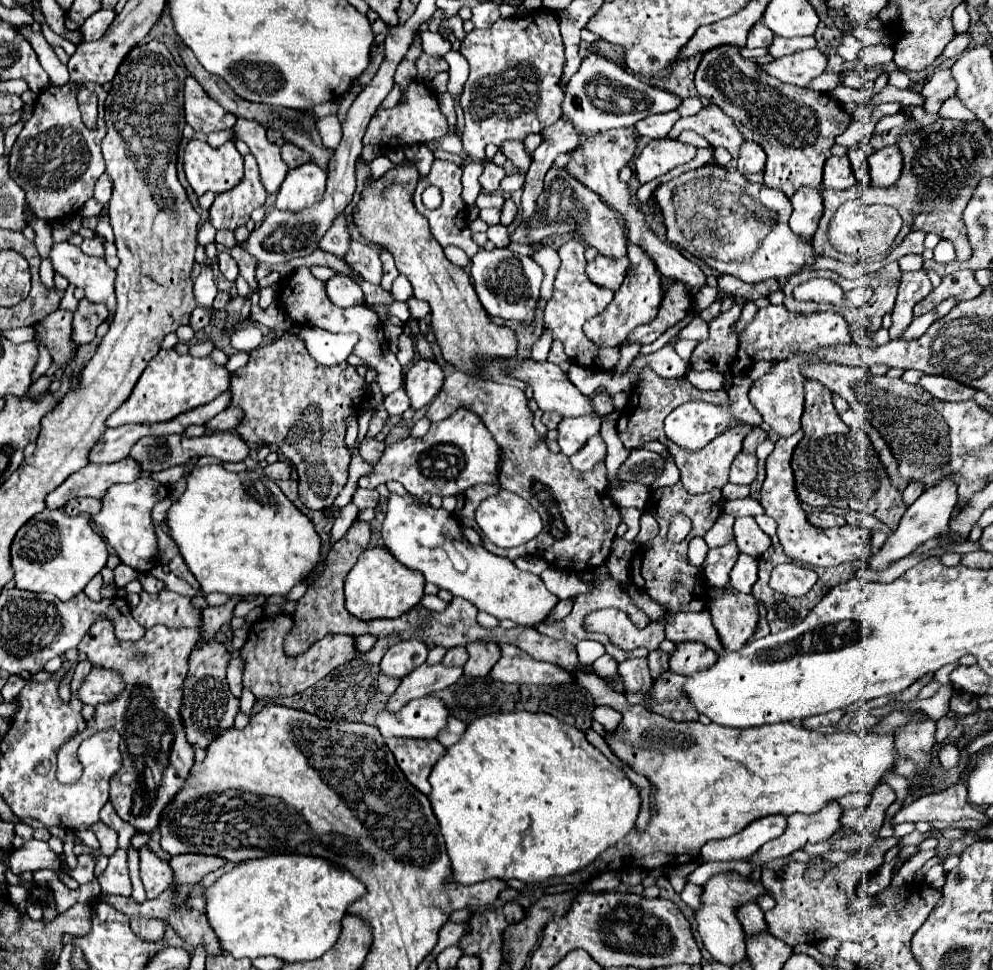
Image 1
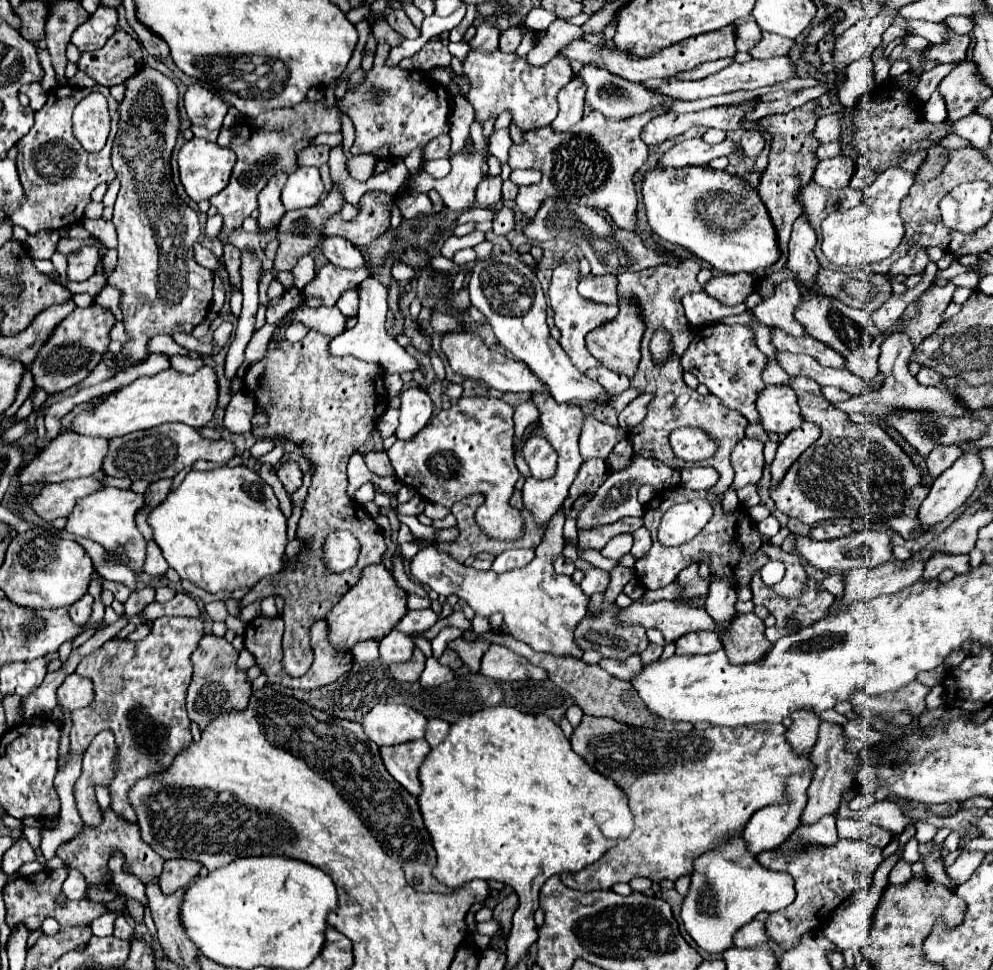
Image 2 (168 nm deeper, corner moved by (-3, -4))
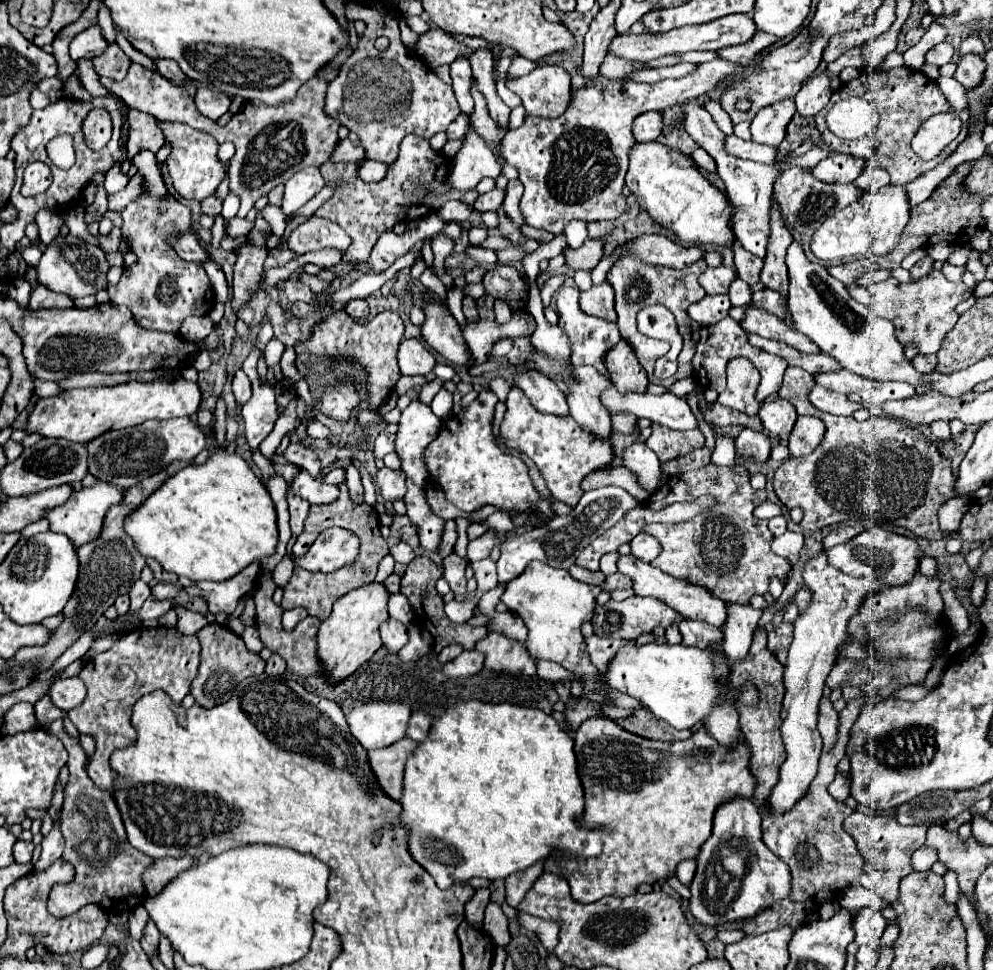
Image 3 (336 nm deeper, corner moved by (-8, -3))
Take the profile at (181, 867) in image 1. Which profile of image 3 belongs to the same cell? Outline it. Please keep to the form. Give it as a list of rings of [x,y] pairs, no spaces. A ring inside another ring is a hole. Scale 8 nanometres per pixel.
[[[189,856],[155,860],[153,866],[149,866],[149,870],[145,870],[145,874],[143,874],[147,896],[157,896],[173,878],[177,878],[177,874],[189,870],[193,866],[193,862],[195,860]]]

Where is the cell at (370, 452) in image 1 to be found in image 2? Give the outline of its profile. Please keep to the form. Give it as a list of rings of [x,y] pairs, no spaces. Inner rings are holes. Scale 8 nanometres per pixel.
[[[372,451],[372,453],[368,453],[366,455],[366,465],[368,465],[368,469],[374,473],[374,475],[380,475],[380,477],[386,477],[386,475],[394,475],[394,471],[392,471],[392,465],[390,465],[390,459],[388,459],[388,455],[384,453],[384,451]]]

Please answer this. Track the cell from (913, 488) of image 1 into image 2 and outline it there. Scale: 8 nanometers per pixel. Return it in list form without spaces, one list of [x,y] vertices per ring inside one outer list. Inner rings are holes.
[[[936,445],[934,451],[928,455],[926,459],[926,465],[928,465],[928,471],[938,477],[942,471],[946,471],[958,457],[962,455],[960,447],[956,445]]]

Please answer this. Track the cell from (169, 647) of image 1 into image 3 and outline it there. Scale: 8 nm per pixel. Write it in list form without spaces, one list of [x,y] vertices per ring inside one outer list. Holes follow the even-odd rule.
[[[137,628],[117,640],[107,652],[97,654],[89,660],[79,678],[87,686],[87,698],[79,708],[67,712],[71,722],[81,734],[95,740],[97,750],[89,764],[87,773],[101,790],[113,794],[117,772],[111,768],[111,754],[117,748],[127,748],[135,742],[137,730],[131,724],[131,710],[135,702],[153,690],[163,690],[175,704],[189,694],[189,686],[197,676],[201,646],[195,636],[187,636],[177,628]]]

